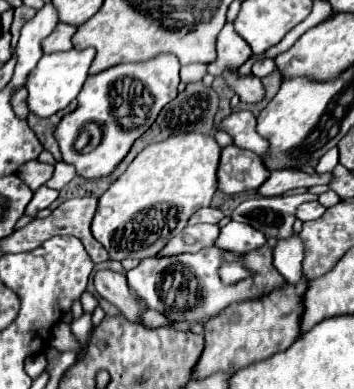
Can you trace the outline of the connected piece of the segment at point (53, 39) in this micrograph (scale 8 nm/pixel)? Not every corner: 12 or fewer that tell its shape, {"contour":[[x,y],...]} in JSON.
{"contour":[[57,24],[45,38],[43,52],[65,52],[71,48],[75,26]]}

